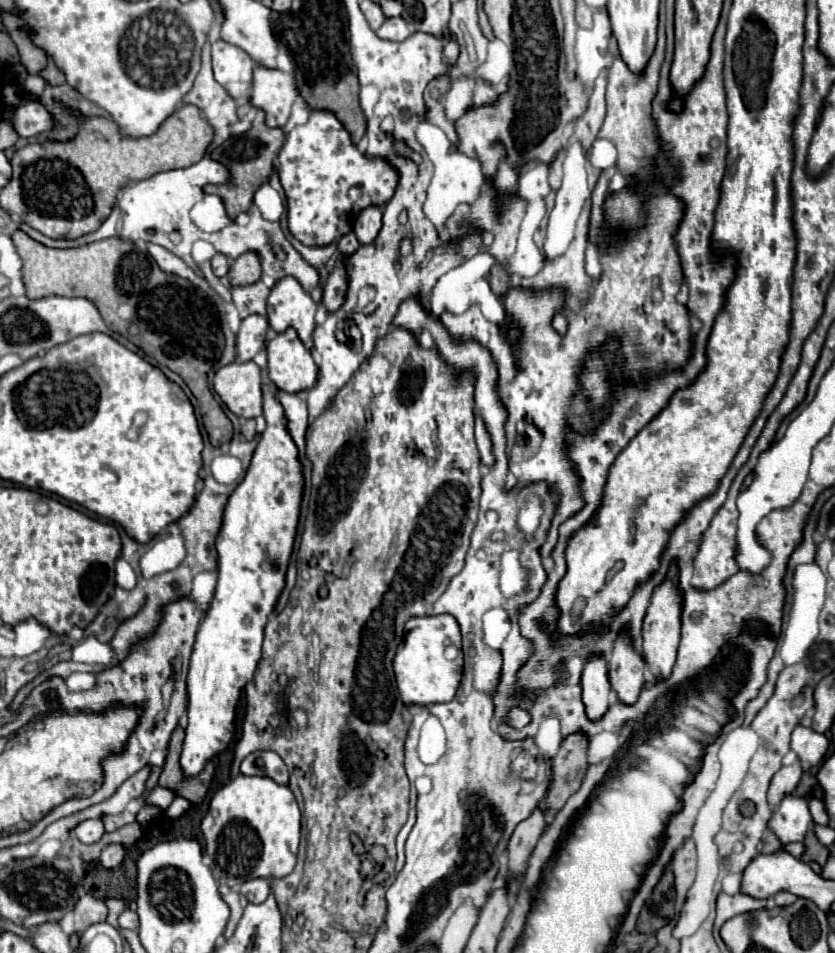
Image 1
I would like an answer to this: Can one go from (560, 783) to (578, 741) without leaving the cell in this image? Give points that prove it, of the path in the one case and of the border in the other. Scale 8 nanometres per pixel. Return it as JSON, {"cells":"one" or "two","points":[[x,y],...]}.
{"cells":"one","points":[[569,763]]}

